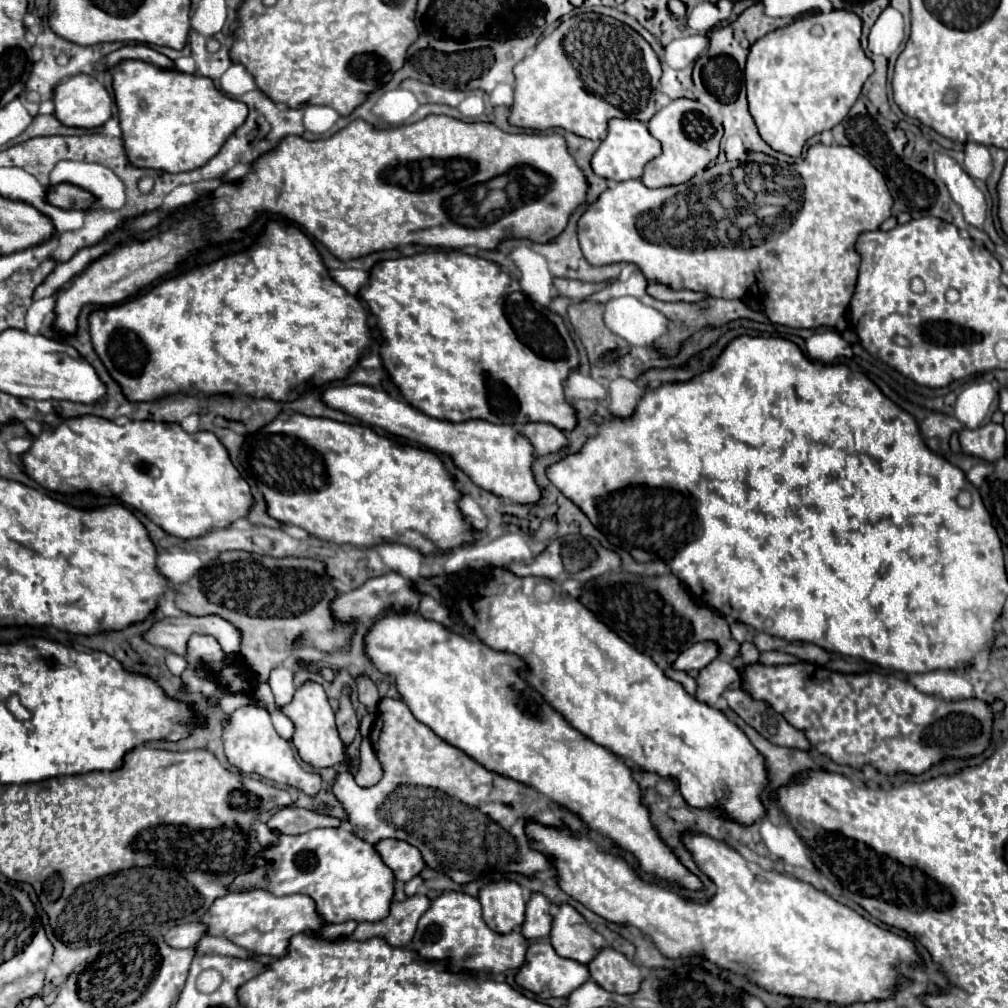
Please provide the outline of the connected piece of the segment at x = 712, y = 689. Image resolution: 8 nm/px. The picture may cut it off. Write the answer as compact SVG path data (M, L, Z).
M720 658L712 664L708 664L704 670L700 670L698 676L698 694L696 698L714 706L716 700L722 696L722 692L732 684L740 680L740 672L730 664L722 662Z

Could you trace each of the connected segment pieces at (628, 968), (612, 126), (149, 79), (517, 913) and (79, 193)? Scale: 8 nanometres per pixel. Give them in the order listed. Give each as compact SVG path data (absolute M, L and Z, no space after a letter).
M606 946L588 962L590 976L606 990L618 994L636 994L642 972L622 952Z
M612 118L608 122L608 136L600 142L594 158L592 158L592 170L606 178L606 180L630 180L630 178L642 178L644 166L660 154L660 142L648 132L646 124L632 118Z
M122 60L114 66L114 72L112 72L112 88L114 88L114 100L116 100L116 106L118 106L118 120L120 120L120 128L122 128L122 142L124 142L124 150L126 150L126 156L128 156L128 162L136 168L154 168L154 170L164 170L164 172L184 172L184 170L194 170L194 168L200 168L204 166L214 154L218 154L218 150L222 148L224 140L238 128L244 124L246 116L248 116L248 106L240 100L232 100L230 96L222 94L220 90L216 90L214 82L210 78L204 78L204 76L198 76L198 74L184 74L180 70L162 70L162 68L156 68L154 64L148 64L144 60Z
M498 880L498 882L488 882L486 886L480 888L478 900L482 904L482 918L488 924L488 928L506 934L508 930L518 930L520 922L524 922L524 898L522 890L514 880Z
M56 184L56 186L48 186L46 200L58 208L88 210L94 202L94 196L78 186L72 186L72 184Z

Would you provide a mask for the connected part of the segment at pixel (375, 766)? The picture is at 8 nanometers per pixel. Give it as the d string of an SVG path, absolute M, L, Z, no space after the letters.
M362 736L362 744L360 744L360 768L356 774L356 782L360 786L374 786L376 782L380 782L382 778L382 764L378 762L372 744L366 736Z

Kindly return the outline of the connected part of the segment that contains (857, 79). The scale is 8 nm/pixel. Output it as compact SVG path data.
M816 12L798 18L790 26L774 30L772 34L766 34L764 38L752 44L744 70L750 114L758 126L760 136L774 150L798 158L810 136L820 134L822 130L832 130L838 122L844 120L844 116L860 96L862 84L874 70L872 60L864 54L860 46L860 30L862 22L852 12Z

